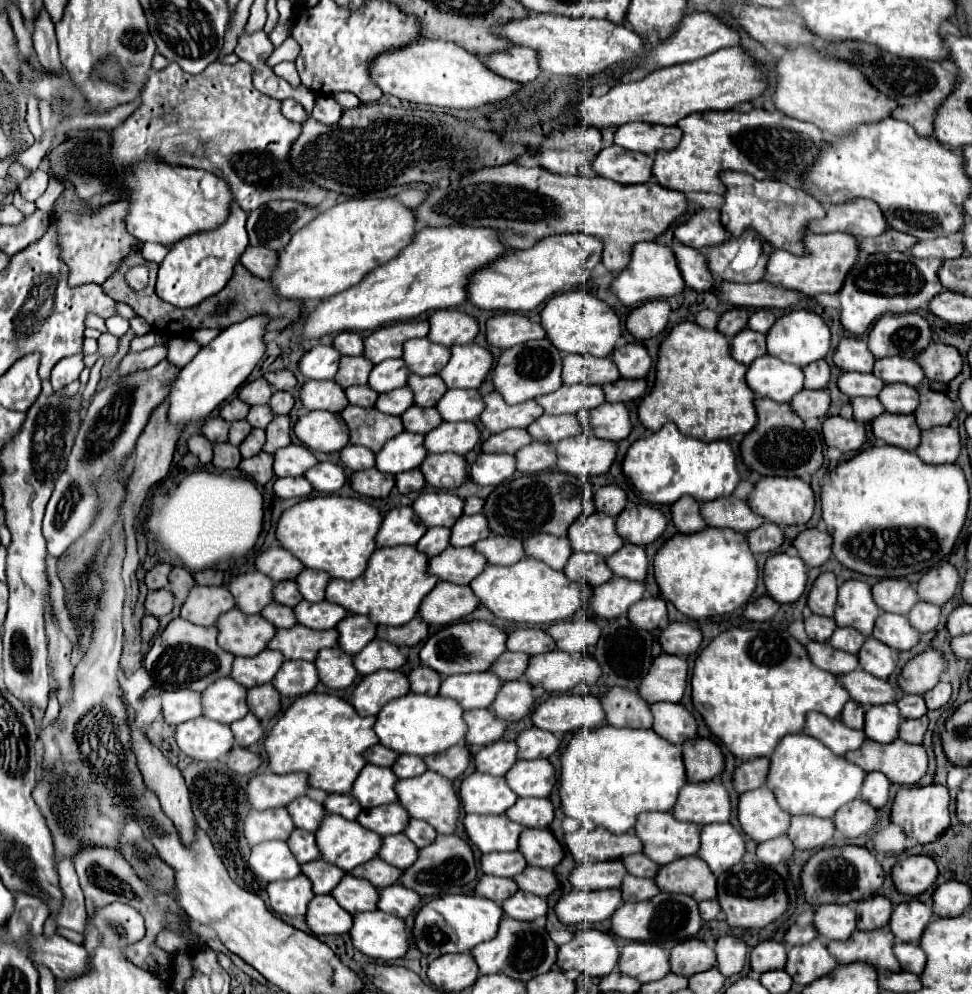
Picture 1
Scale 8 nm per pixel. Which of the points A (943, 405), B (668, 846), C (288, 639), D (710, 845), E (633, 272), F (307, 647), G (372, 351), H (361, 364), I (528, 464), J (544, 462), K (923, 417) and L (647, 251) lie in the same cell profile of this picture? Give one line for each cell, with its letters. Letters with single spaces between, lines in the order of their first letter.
A K
B
C F
D
E L
G
H
I J

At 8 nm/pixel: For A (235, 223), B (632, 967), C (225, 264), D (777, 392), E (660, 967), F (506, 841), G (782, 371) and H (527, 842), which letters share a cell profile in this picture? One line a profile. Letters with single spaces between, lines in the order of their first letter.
A C
B E
D G
F
H

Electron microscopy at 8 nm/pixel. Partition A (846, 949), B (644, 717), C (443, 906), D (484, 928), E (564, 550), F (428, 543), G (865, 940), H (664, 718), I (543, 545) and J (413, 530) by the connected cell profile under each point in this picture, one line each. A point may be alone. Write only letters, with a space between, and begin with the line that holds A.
A G
B
C D
E I
F
H
J

